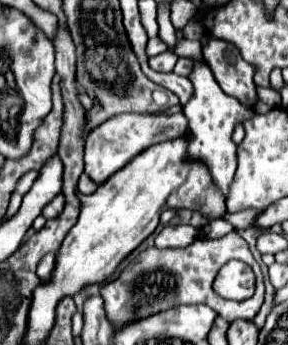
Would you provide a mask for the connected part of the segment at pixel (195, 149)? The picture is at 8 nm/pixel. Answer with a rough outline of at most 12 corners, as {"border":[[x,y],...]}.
{"border":[[197,62],[183,106],[185,160],[205,164],[225,200],[237,170],[231,134],[253,112]]}

